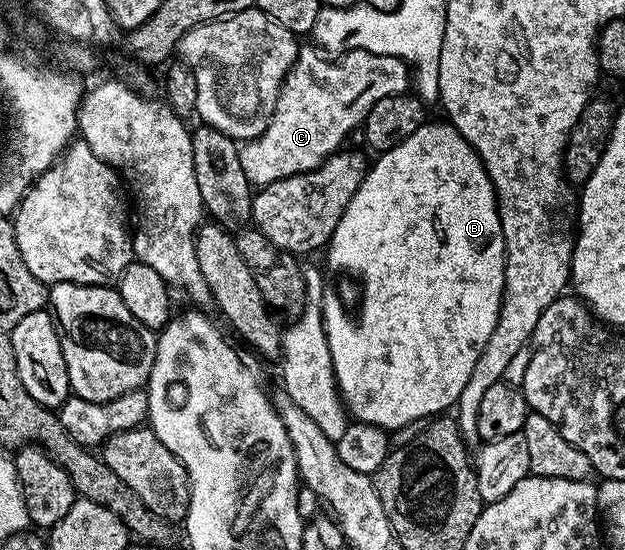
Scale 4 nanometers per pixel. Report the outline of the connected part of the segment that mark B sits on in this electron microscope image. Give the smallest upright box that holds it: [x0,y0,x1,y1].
[322,122,505,430]

